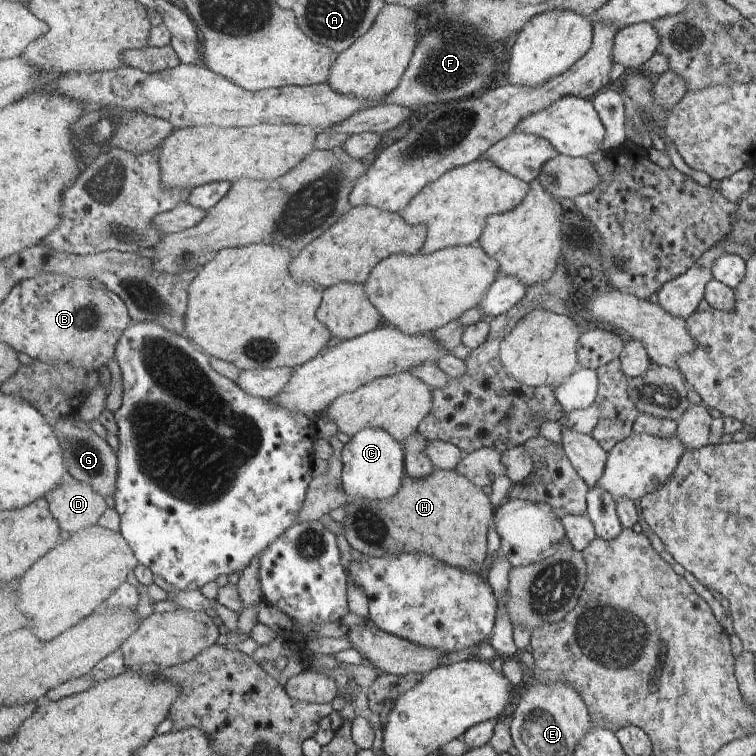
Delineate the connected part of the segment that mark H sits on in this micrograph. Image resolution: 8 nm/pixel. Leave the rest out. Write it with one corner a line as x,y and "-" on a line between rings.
435,468
433,474
416,479
406,476
397,495
387,500
350,497
343,524
350,546
367,557
404,552
425,553
460,569
483,572
487,534
496,508
481,487
456,469

